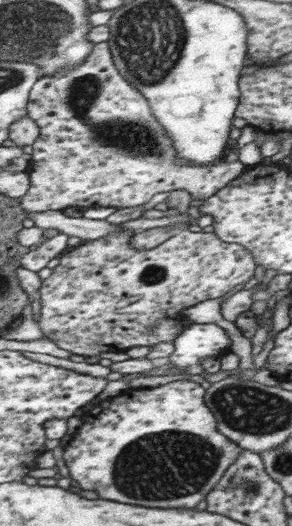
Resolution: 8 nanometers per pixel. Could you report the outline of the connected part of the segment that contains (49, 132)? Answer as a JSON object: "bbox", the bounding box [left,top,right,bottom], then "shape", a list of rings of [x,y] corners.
{"bbox":[21,42,246,212],"shape":[[[109,42],[98,43],[89,59],[85,63],[72,69],[63,69],[61,72],[56,72],[55,76],[44,76],[35,84],[34,91],[30,96],[30,103],[28,106],[28,115],[40,125],[39,138],[33,144],[32,164],[29,169],[29,176],[31,179],[31,188],[29,192],[21,198],[21,206],[25,212],[45,212],[45,210],[65,210],[69,206],[74,206],[78,209],[86,210],[89,208],[104,208],[107,206],[113,206],[118,208],[127,208],[131,206],[141,206],[151,202],[151,198],[159,192],[171,192],[171,190],[184,189],[191,198],[199,200],[207,200],[214,194],[217,194],[218,190],[225,188],[232,180],[235,180],[241,175],[246,166],[243,162],[220,162],[217,165],[211,166],[185,166],[177,162],[177,150],[173,146],[173,140],[171,136],[167,134],[167,130],[161,126],[159,119],[155,116],[153,110],[151,110],[151,104],[149,100],[139,92],[137,88],[130,81],[127,81],[122,76],[122,72],[117,68],[114,60],[114,54],[111,52],[111,46]]]}

